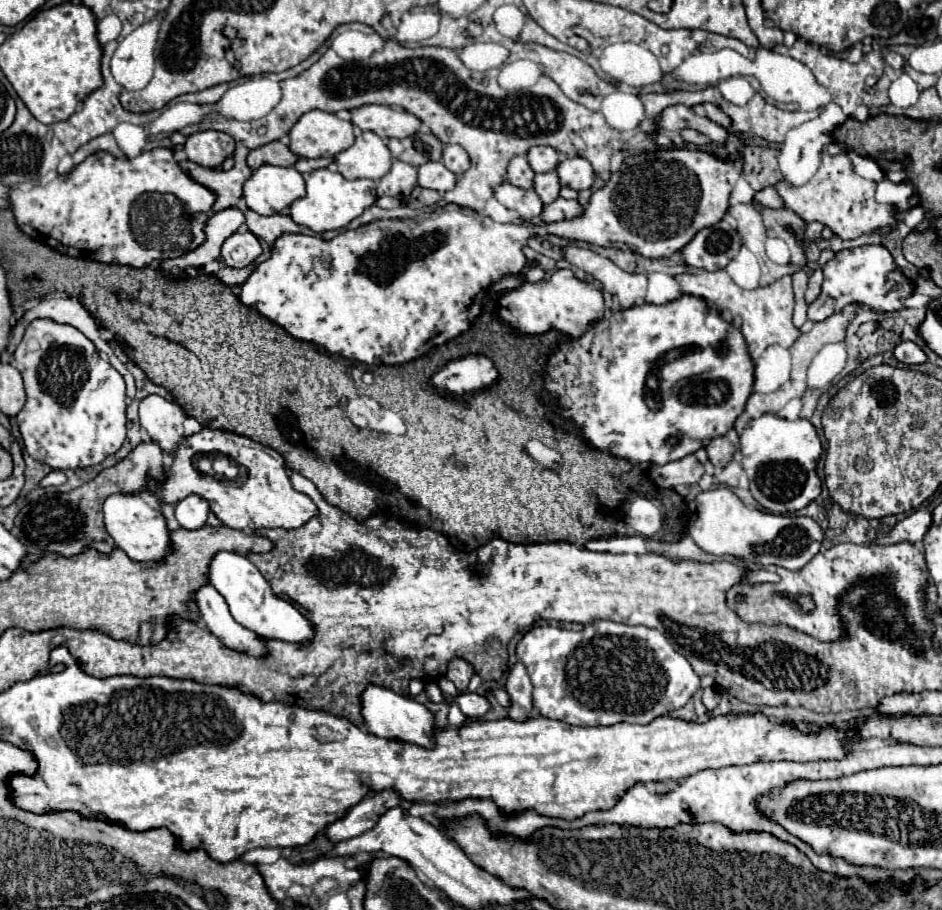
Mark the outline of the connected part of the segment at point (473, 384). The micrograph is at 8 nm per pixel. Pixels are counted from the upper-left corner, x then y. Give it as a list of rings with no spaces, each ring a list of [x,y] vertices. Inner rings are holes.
[[[469,356],[461,360],[453,360],[445,364],[433,378],[433,386],[447,390],[455,396],[471,394],[481,386],[489,386],[489,382],[497,380],[497,368],[485,356]]]

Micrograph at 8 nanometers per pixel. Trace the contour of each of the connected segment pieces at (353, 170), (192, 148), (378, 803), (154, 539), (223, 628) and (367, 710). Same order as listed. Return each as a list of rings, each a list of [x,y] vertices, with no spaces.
[[[361,132],[351,148],[335,156],[335,164],[347,180],[379,180],[391,170],[393,158],[383,138],[373,132]]]
[[[205,130],[195,132],[185,142],[185,152],[191,162],[203,168],[219,168],[235,150],[235,140],[225,132]]]
[[[383,790],[377,794],[369,794],[357,806],[353,806],[343,818],[327,824],[323,834],[331,842],[341,842],[357,834],[363,834],[365,830],[369,830],[369,826],[373,826],[373,822],[377,822],[377,814],[381,814],[385,806],[397,806],[401,800],[403,798],[395,790]]]
[[[139,494],[109,496],[103,504],[103,514],[105,514],[107,532],[115,540],[117,548],[125,550],[129,554],[129,558],[133,558],[137,562],[157,562],[157,560],[163,560],[171,552],[173,544],[169,538],[169,528],[167,528],[165,516],[159,510],[147,506]]]
[[[205,584],[201,586],[201,590],[197,590],[195,602],[201,612],[201,624],[211,634],[215,634],[227,648],[245,652],[249,656],[267,654],[265,640],[233,620],[227,602],[211,584]]]
[[[369,686],[361,694],[361,704],[363,704],[365,726],[369,728],[371,734],[395,738],[395,740],[417,744],[423,748],[435,746],[435,716],[425,704],[419,704],[409,696],[399,696],[393,690],[387,690],[381,686]]]

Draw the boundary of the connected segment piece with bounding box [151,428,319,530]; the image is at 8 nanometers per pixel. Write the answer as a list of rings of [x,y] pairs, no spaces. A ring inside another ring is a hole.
[[[203,428],[201,432],[185,438],[179,444],[177,452],[173,454],[171,470],[173,470],[173,476],[167,476],[161,486],[157,482],[151,482],[153,492],[161,490],[163,502],[177,504],[183,498],[197,494],[211,504],[211,510],[225,526],[235,528],[235,530],[259,530],[259,528],[287,528],[289,530],[289,528],[299,528],[307,524],[313,516],[319,514],[315,502],[307,494],[301,494],[291,486],[283,456],[275,452],[273,448],[263,446],[247,436]],[[213,452],[221,452],[233,458],[235,462],[245,466],[247,472],[239,472],[239,476],[235,478],[215,478],[215,474],[207,474],[199,470],[197,466],[199,458]]]

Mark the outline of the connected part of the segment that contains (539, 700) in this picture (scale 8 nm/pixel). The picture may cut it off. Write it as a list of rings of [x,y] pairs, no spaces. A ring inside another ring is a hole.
[[[595,620],[581,632],[535,626],[517,644],[517,658],[525,664],[533,682],[535,708],[545,718],[573,726],[611,726],[617,722],[649,724],[657,716],[685,706],[701,686],[701,678],[695,674],[693,666],[667,642],[661,632],[647,626],[621,626],[611,620]]]

